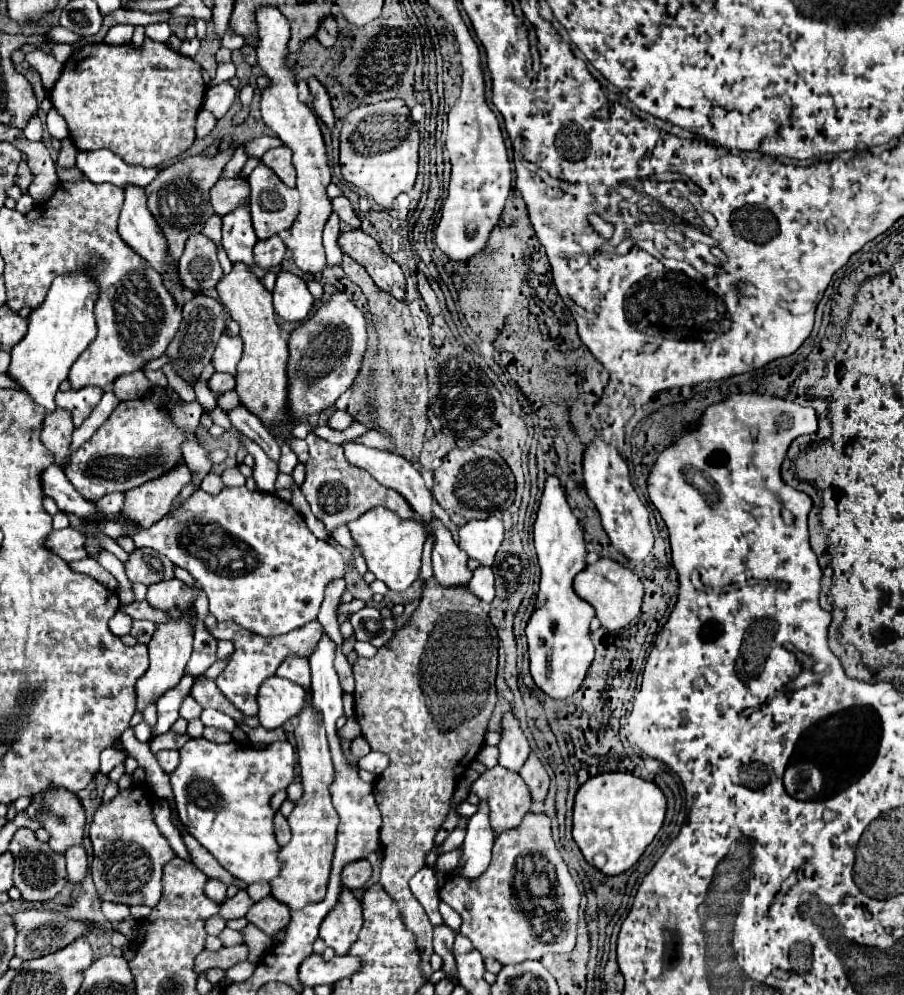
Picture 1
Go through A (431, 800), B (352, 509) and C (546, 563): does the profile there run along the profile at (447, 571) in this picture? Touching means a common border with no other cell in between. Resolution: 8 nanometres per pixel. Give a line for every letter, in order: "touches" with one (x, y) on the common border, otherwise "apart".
A: touches (451, 587)
B: apart
C: apart

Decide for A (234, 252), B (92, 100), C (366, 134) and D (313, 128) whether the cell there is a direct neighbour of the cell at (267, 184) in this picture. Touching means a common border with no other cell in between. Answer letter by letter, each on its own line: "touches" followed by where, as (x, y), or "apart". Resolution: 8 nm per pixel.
A: touches (252, 222)
B: apart
C: apart
D: touches (299, 207)

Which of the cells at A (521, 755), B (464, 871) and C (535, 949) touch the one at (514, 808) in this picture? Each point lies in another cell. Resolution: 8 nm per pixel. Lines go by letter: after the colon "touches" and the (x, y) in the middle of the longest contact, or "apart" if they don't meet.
A: touches (507, 769)
B: touches (488, 816)
C: touches (515, 827)

